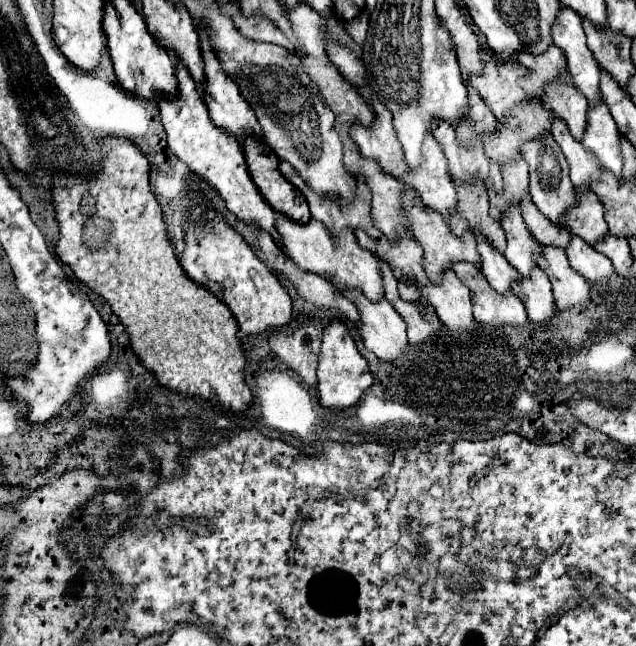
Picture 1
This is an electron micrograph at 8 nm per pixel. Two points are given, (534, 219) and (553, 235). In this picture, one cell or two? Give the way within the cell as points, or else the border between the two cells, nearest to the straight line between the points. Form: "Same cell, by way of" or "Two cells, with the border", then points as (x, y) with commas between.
Same cell, by way of (539, 233)

